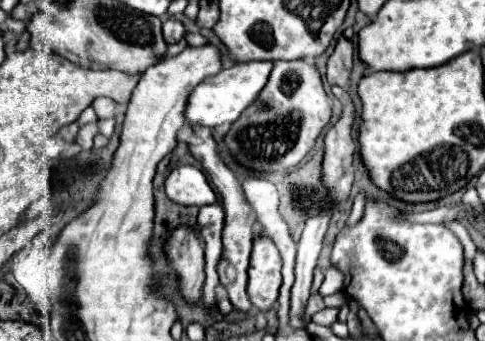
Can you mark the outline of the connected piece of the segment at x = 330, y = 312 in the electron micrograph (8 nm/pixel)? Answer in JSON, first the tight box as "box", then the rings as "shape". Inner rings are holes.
{"box":[313,307,339,325],"shape":[[[327,307],[327,309],[323,309],[323,311],[319,311],[319,313],[315,313],[313,315],[313,321],[315,323],[319,323],[319,325],[331,325],[335,319],[337,319],[337,315],[339,315],[339,309],[337,307]]]}

